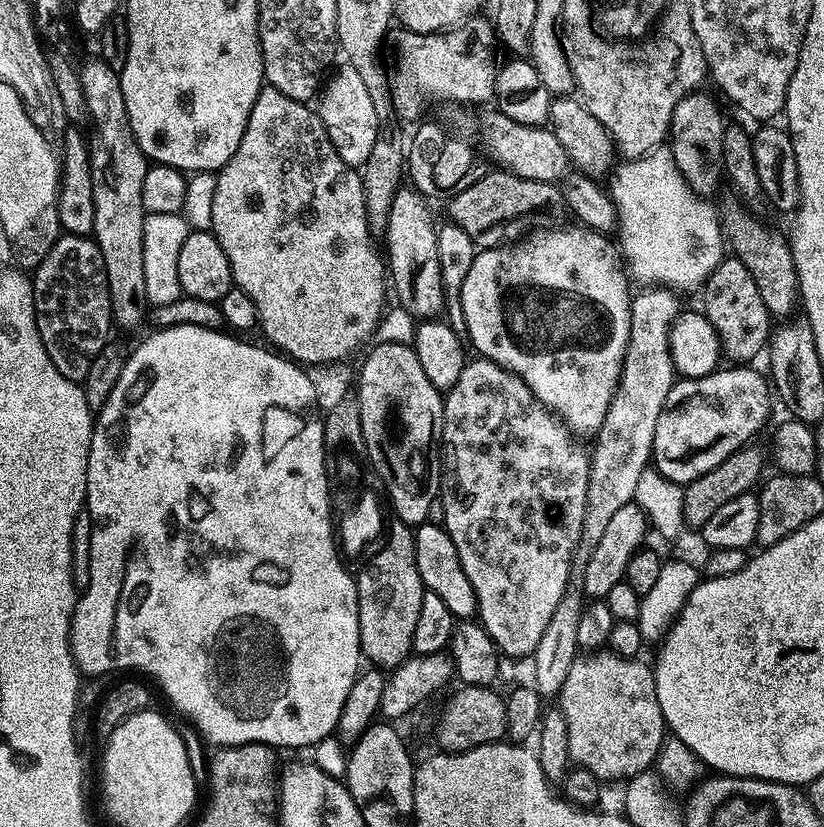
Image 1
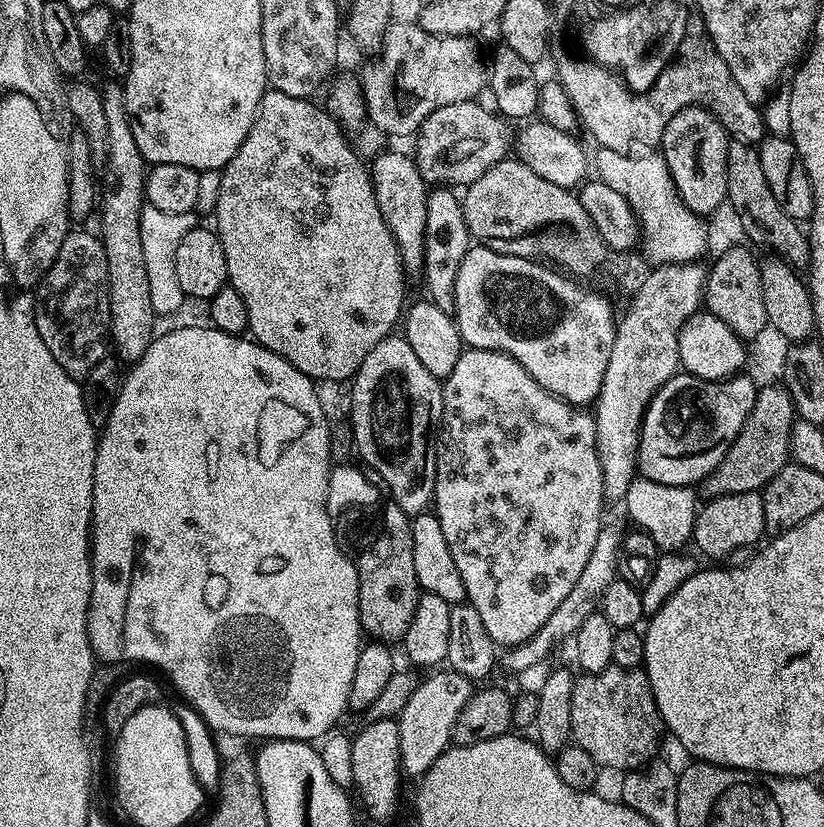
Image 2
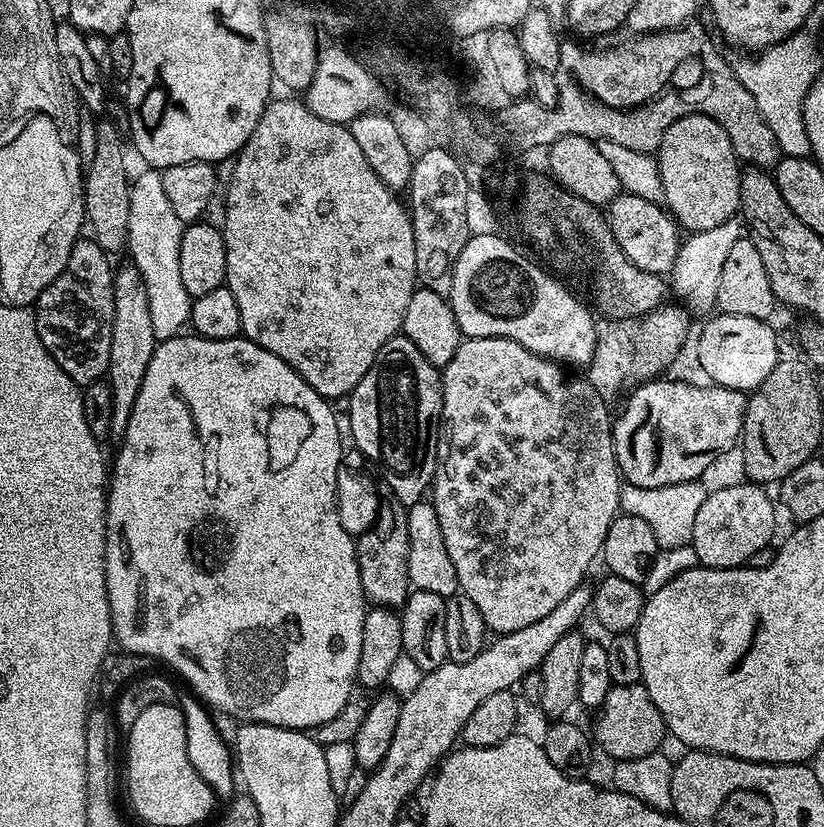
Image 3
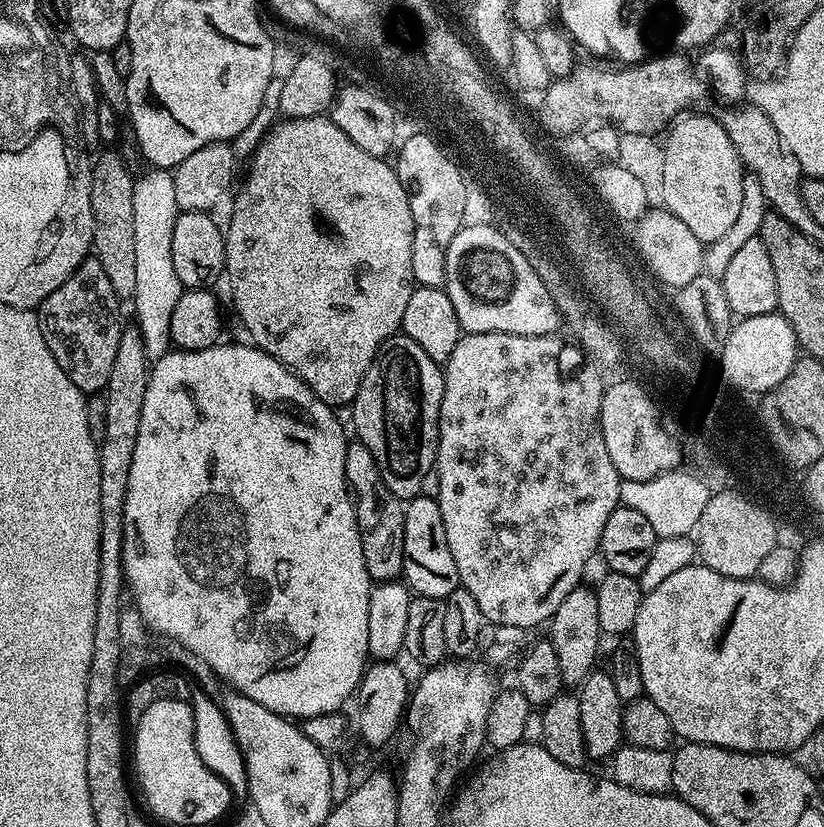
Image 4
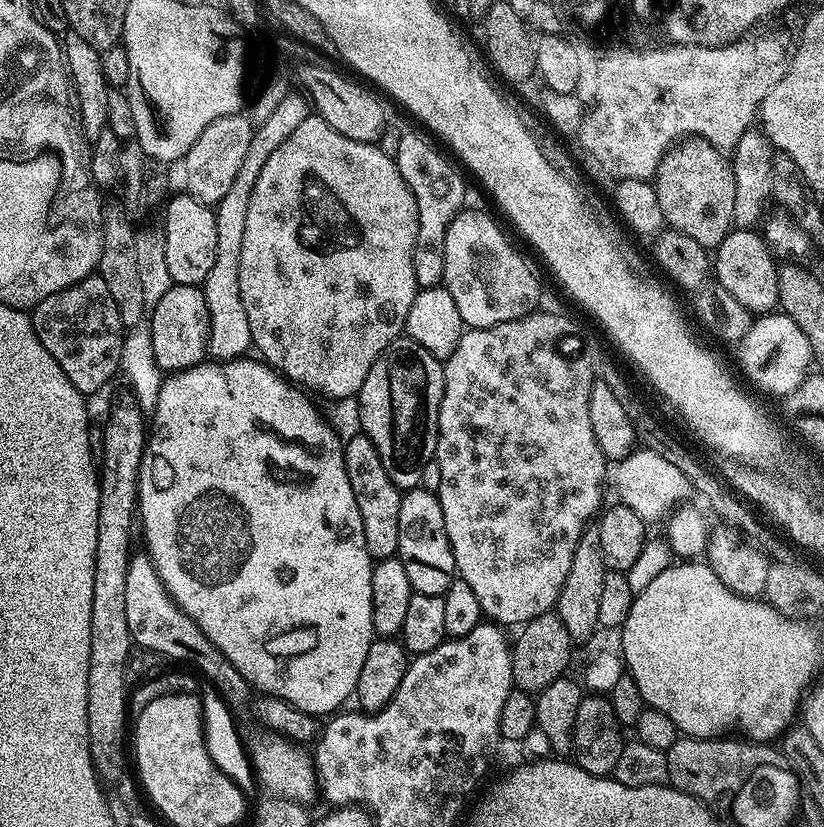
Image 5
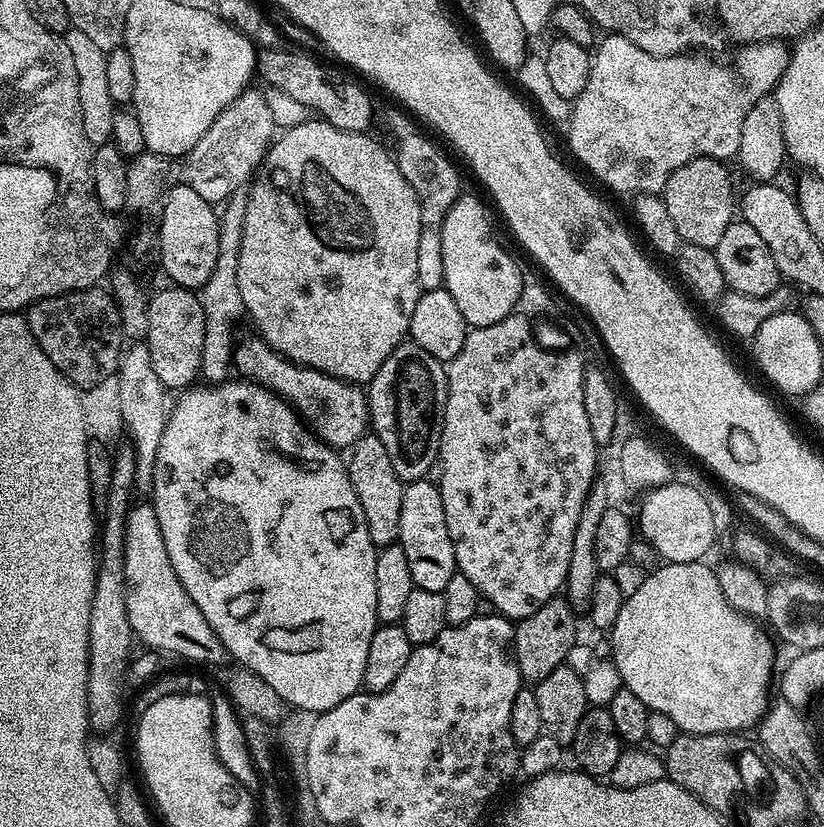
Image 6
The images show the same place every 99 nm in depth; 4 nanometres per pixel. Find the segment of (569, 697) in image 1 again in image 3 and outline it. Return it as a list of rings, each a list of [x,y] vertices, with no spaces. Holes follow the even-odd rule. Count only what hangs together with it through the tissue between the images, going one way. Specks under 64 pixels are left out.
[[[643,683],[613,686],[608,691],[608,698],[604,701],[600,714],[596,720],[594,740],[599,751],[601,748],[606,755],[613,756],[613,761],[642,758],[652,752],[661,751],[660,743],[663,742],[664,736],[666,737],[666,725],[658,706],[654,706]]]

